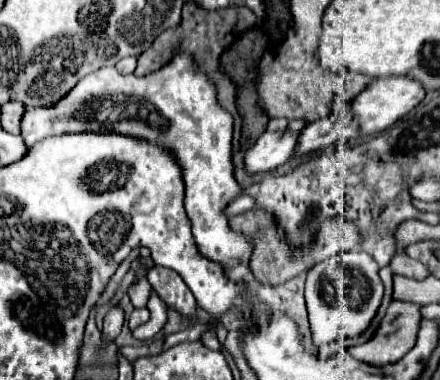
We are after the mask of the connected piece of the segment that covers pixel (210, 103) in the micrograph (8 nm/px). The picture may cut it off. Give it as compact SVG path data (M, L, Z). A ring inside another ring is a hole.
M177 53L167 65L145 77L121 75L115 67L103 67L83 77L55 107L27 107L23 115L23 139L31 147L45 137L61 133L117 131L169 147L183 169L185 211L191 221L197 221L193 223L193 237L199 253L223 265L225 275L243 287L239 295L241 303L253 307L257 297L247 291L253 237L231 229L225 215L225 207L243 191L233 175L233 123L233 115L217 101L215 83L195 67L191 53Z

